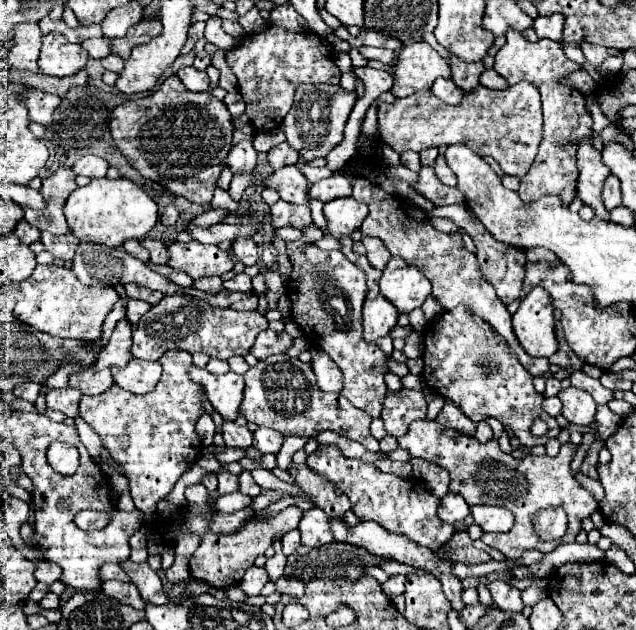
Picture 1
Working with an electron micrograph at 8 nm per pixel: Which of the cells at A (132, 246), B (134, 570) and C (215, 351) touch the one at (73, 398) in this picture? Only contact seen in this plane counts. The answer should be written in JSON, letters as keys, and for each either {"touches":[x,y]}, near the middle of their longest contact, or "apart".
{"A":"apart","B":"apart","C":"apart"}

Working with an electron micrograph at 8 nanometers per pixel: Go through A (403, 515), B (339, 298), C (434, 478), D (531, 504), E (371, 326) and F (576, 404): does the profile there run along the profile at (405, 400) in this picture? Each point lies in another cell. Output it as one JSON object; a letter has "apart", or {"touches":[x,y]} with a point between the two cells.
{"A":"apart","B":{"touches":[382,404]},"C":"apart","D":{"touches":[409,426]},"E":"apart","F":"apart"}

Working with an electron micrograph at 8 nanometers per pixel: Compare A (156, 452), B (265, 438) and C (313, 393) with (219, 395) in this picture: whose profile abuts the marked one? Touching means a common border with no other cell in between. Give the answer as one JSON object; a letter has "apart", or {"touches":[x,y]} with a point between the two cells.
{"A":{"touches":[194,381]},"B":"apart","C":{"touches":[242,394]}}

